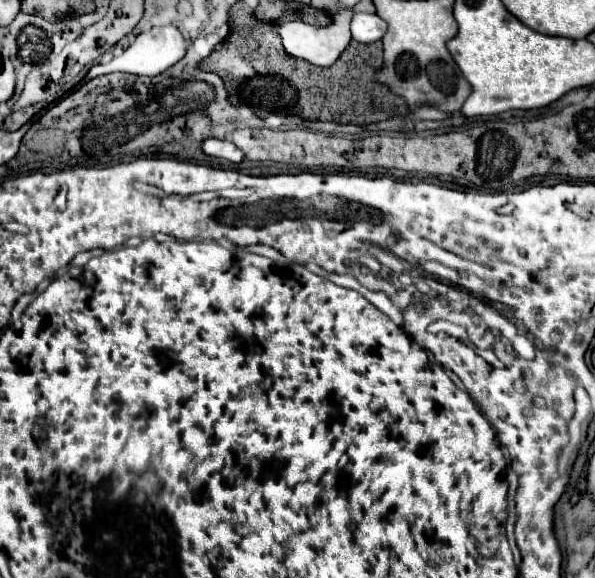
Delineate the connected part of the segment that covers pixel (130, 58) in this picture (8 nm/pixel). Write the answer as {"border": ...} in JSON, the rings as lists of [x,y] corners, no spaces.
{"border":[[[161,26],[161,28],[151,28],[149,32],[143,32],[135,38],[135,42],[117,58],[113,58],[107,64],[93,64],[85,80],[91,80],[101,74],[109,72],[129,72],[129,74],[139,74],[139,76],[157,76],[165,72],[169,66],[177,64],[185,56],[185,38],[175,26]]]}

